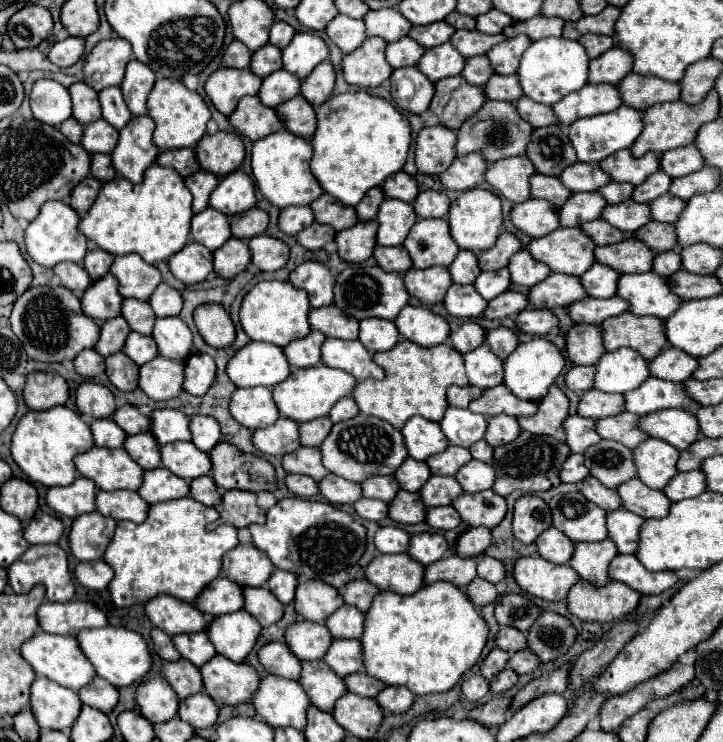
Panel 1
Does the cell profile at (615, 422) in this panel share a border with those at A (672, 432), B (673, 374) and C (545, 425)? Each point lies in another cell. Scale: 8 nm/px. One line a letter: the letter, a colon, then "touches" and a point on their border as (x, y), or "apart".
A: touches (639, 429)
B: apart
C: apart

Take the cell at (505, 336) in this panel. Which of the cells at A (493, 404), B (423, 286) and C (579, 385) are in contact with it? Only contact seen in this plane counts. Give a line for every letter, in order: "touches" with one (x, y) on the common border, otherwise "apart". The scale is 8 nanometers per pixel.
A: apart
B: apart
C: apart

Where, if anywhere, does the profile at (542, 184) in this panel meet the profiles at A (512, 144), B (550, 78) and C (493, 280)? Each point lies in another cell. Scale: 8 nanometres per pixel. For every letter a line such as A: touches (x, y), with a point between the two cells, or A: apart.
A: apart
B: apart
C: apart

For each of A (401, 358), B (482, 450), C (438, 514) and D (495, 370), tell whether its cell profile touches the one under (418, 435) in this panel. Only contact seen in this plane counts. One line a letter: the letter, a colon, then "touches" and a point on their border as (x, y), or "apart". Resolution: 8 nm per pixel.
A: touches (421, 416)
B: apart
C: apart
D: apart

